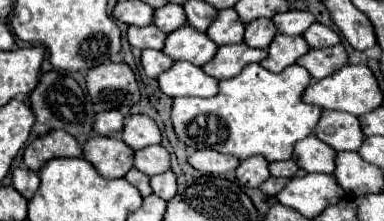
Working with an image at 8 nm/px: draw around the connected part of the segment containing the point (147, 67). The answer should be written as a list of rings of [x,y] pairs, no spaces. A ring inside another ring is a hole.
[[[145,49],[141,55],[141,65],[149,77],[159,77],[163,71],[167,71],[173,65],[173,59],[169,59],[163,51]]]

